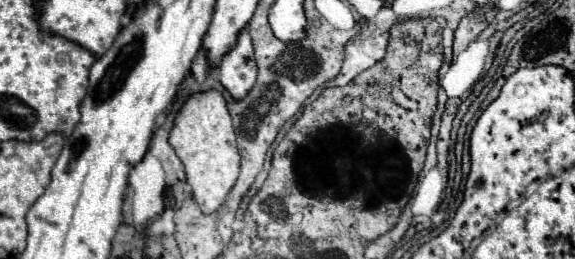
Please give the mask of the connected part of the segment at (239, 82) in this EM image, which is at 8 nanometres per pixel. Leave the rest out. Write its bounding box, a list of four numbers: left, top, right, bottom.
[218,31,256,101]

